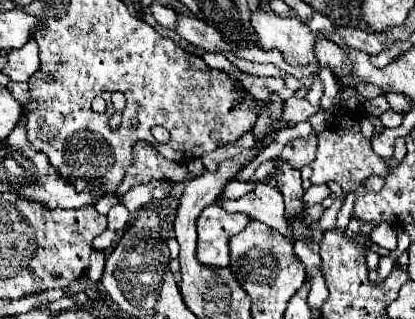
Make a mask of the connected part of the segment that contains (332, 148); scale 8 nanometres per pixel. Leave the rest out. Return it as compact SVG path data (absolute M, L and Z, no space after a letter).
M357 122L349 130L341 130L335 126L325 128L317 136L317 156L311 168L313 168L311 184L325 184L333 180L343 188L343 194L347 194L349 190L355 190L363 180L367 180L373 174L385 176L389 172L389 166L383 162L383 158L371 150L371 142L361 136Z

